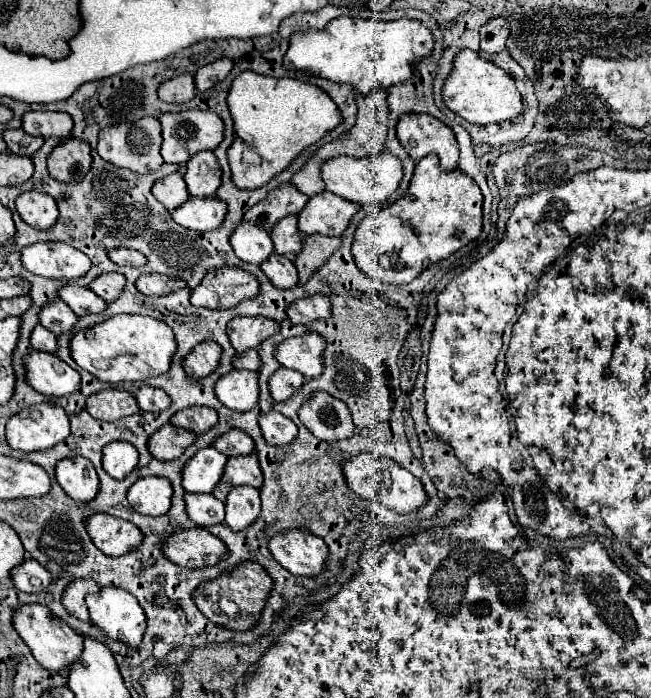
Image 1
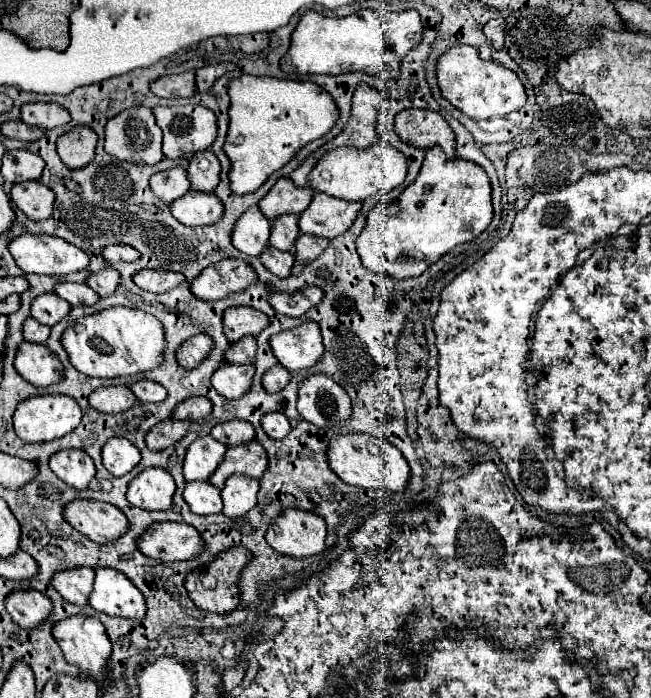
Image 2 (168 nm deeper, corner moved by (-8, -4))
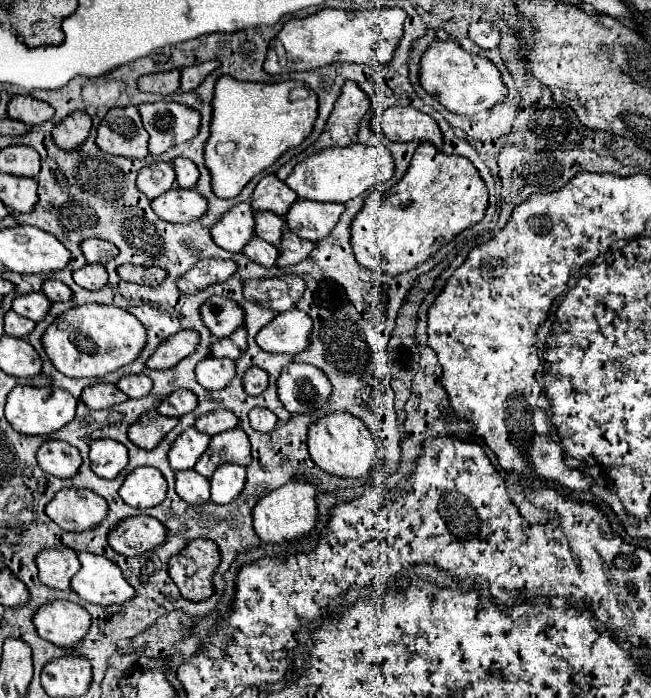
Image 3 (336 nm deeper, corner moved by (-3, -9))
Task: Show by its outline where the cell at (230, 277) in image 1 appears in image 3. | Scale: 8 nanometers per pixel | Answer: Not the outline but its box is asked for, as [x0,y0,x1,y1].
[177,259,237,293]

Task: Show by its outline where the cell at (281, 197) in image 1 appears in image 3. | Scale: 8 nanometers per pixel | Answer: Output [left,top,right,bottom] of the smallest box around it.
[251,175,297,217]

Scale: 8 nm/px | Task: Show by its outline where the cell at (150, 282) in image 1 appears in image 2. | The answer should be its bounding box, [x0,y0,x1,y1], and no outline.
[134,270,186,294]

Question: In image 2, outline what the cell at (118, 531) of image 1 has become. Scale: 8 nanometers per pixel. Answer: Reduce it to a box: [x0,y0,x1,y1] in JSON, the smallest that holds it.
[66,500,128,544]

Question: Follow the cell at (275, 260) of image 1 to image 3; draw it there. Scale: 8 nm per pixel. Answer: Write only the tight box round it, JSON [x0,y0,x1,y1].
[241,235,279,267]

